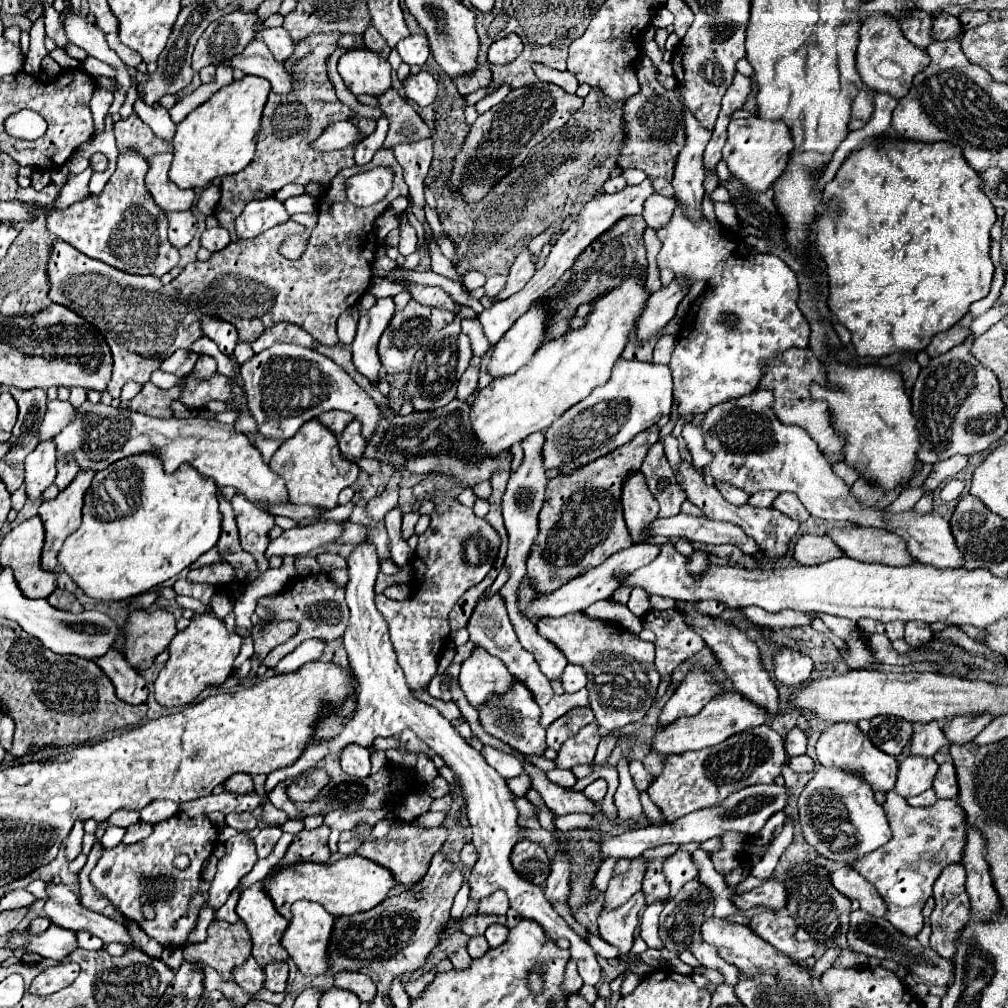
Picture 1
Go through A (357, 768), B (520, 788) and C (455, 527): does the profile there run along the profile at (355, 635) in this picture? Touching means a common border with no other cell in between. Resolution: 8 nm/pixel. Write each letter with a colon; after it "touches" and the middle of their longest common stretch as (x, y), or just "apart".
A: touches (355, 744)
B: touches (510, 789)
C: touches (391, 643)

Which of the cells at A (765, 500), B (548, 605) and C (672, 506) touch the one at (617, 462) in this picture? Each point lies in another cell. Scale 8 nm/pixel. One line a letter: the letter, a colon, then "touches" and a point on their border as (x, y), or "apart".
A: apart
B: touches (585, 570)
C: touches (646, 454)

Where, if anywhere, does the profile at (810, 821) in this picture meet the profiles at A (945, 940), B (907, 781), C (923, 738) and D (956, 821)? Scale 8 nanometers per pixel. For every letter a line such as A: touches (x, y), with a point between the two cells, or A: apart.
A: apart
B: apart
C: apart
D: touches (885, 843)

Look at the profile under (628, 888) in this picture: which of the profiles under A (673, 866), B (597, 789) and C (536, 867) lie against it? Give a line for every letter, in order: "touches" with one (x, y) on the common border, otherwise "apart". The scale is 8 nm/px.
A: apart
B: apart
C: apart

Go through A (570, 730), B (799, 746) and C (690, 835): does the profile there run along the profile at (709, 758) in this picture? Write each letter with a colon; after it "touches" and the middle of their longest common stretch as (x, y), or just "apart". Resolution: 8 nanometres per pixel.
A: apart
B: touches (784, 749)
C: touches (719, 801)

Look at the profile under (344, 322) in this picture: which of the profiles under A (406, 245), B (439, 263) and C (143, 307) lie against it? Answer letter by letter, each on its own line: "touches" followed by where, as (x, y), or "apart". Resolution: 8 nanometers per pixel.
A: apart
B: apart
C: touches (336, 322)

